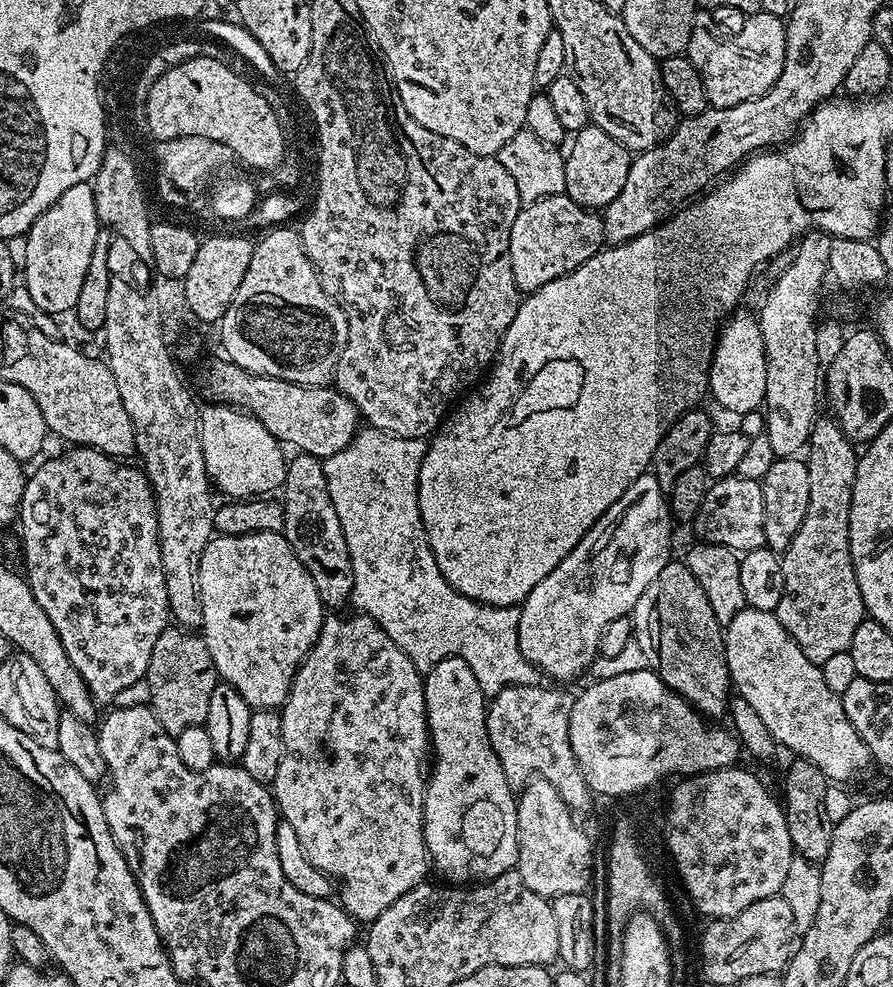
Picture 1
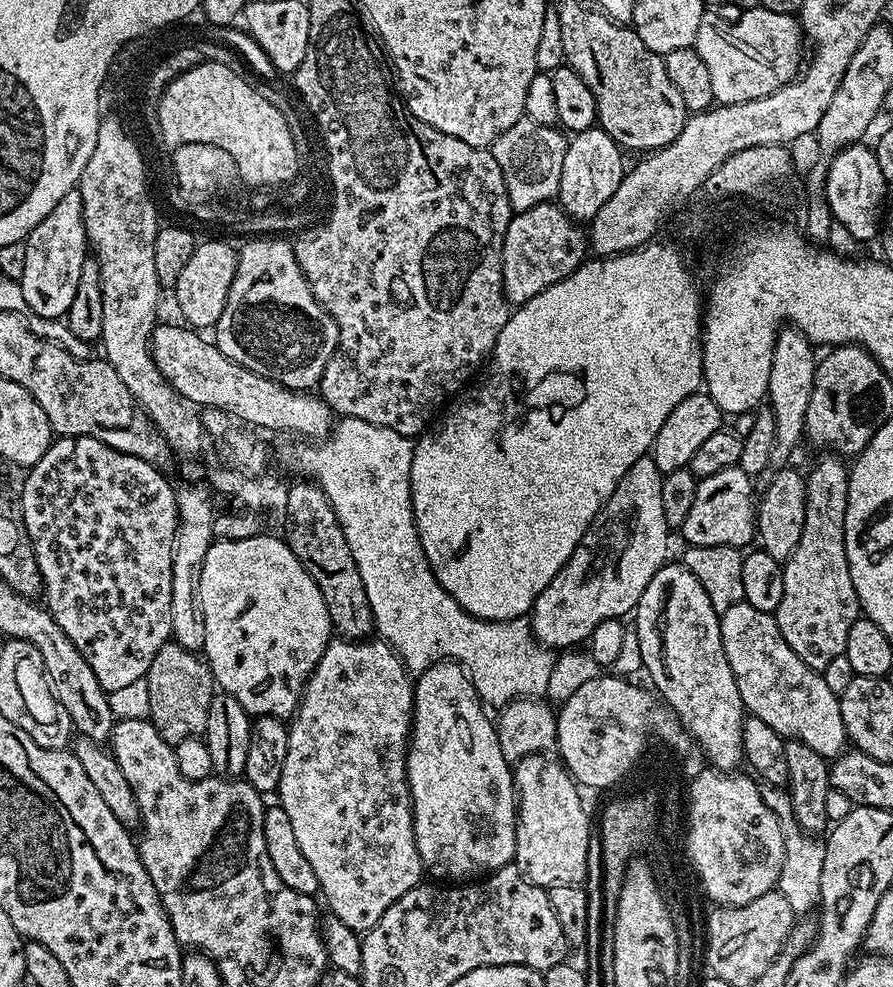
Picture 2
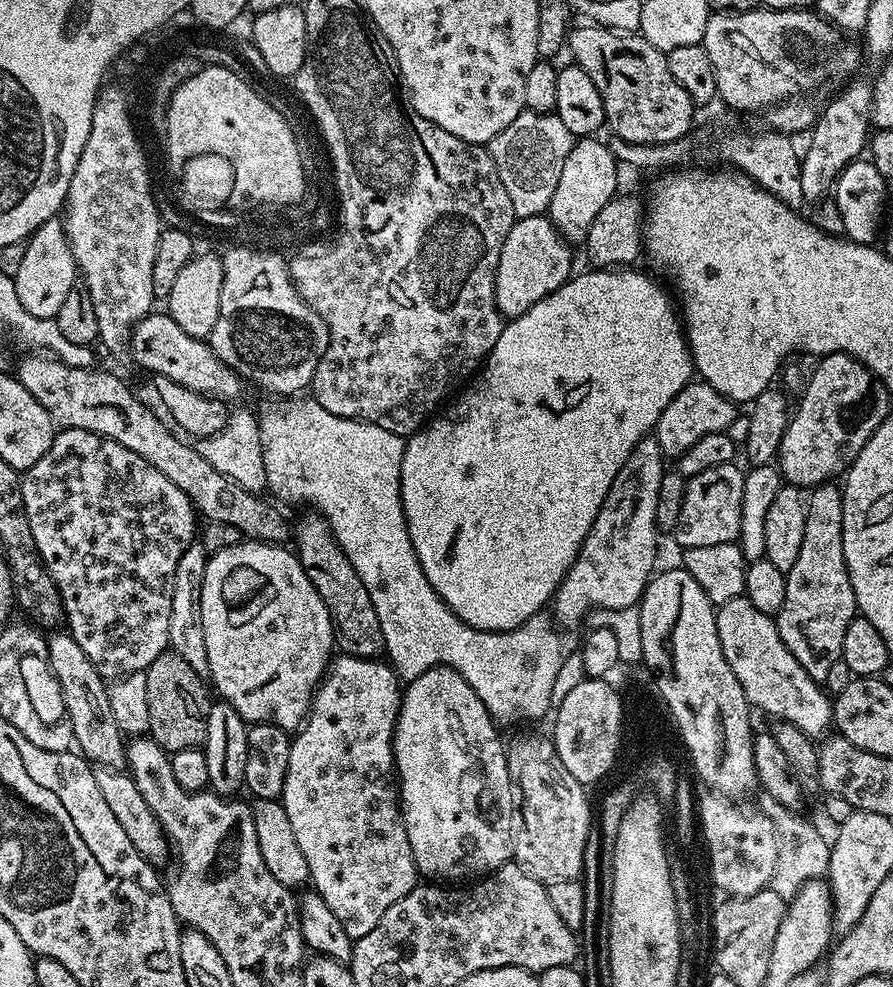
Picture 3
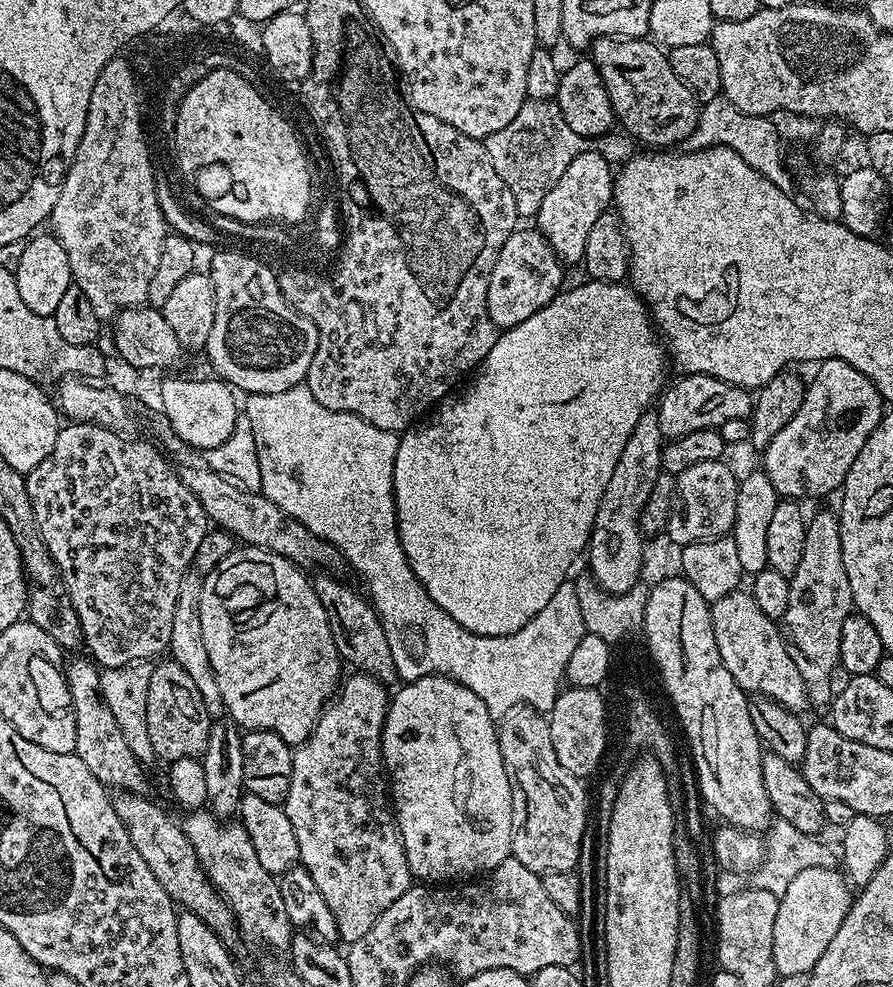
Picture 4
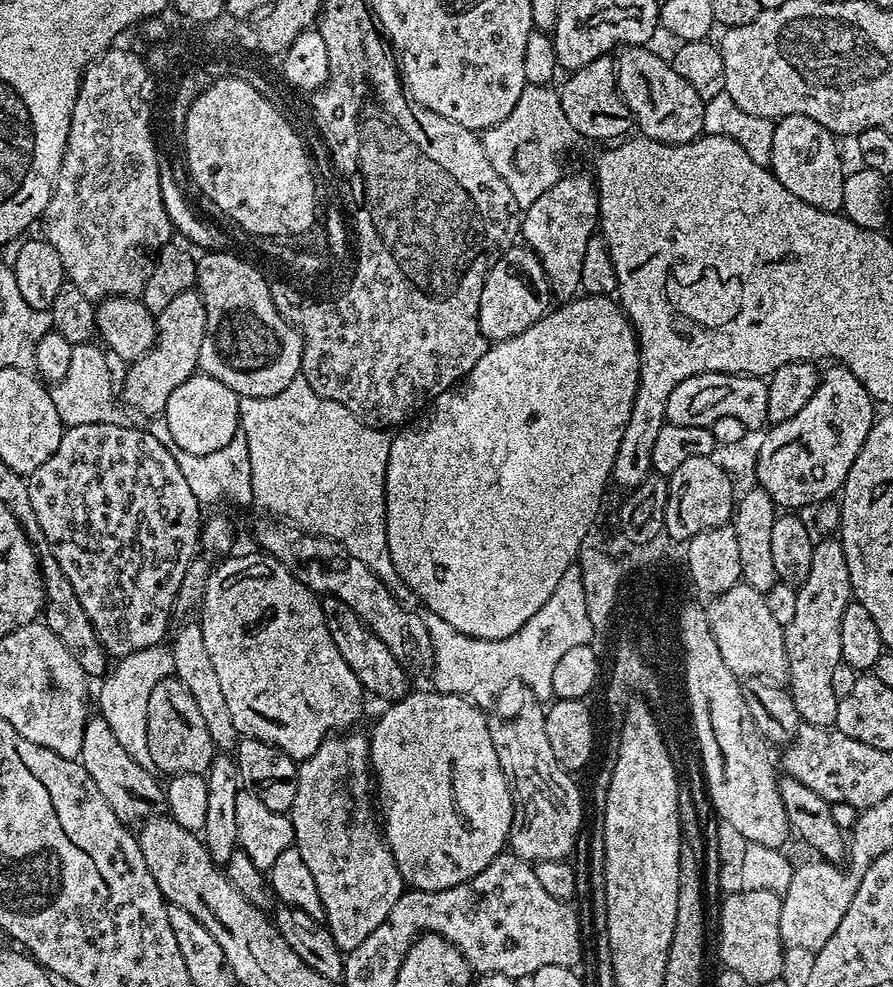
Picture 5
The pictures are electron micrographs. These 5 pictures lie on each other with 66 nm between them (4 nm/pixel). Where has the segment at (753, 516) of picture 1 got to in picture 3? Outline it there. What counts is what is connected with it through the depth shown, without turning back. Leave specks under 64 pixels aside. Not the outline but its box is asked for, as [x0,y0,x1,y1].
[674,462,744,549]

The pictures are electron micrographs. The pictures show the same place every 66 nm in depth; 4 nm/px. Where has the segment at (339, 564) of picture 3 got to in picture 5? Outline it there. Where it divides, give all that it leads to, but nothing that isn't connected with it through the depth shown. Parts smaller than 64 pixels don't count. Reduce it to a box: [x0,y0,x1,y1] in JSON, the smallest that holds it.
[320,595,410,702]

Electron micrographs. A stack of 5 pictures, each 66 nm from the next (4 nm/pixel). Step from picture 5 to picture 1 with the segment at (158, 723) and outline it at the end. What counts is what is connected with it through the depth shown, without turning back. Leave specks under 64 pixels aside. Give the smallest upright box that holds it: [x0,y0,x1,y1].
[146,626,218,736]

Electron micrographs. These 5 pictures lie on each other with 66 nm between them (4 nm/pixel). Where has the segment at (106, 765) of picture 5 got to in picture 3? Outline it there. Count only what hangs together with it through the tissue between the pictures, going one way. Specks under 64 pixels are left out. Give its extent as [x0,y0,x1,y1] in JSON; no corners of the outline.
[47,631,126,769]

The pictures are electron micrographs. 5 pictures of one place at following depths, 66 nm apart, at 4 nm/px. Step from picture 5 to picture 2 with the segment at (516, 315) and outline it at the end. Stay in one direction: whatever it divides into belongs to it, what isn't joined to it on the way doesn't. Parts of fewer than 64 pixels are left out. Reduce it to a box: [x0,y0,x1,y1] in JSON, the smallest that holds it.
[502,202,589,305]

